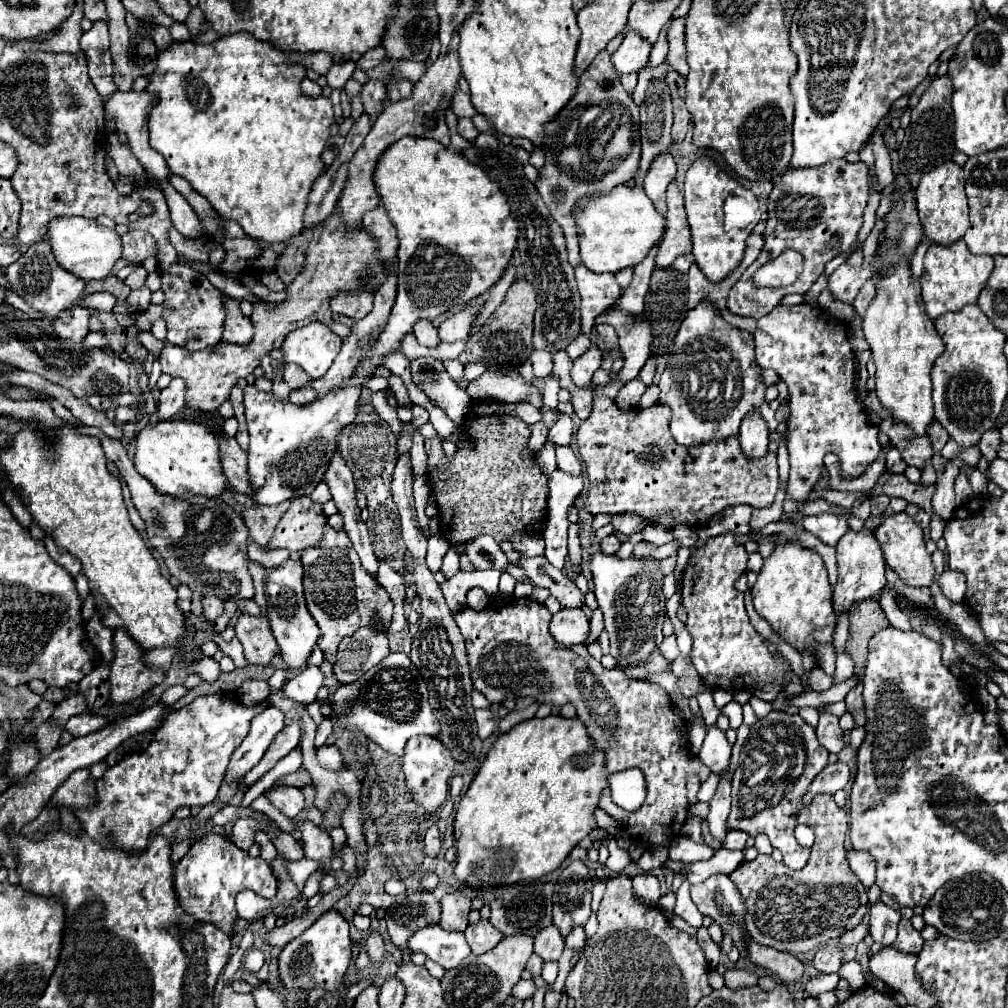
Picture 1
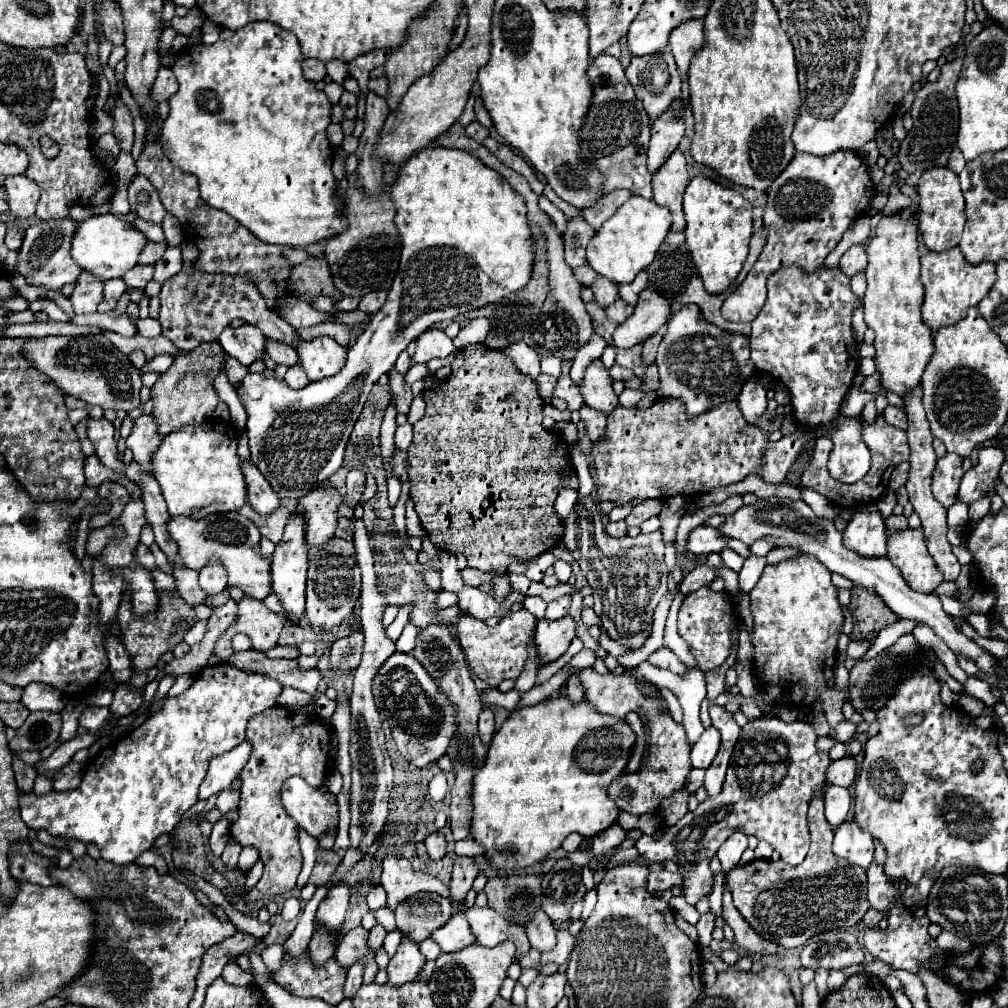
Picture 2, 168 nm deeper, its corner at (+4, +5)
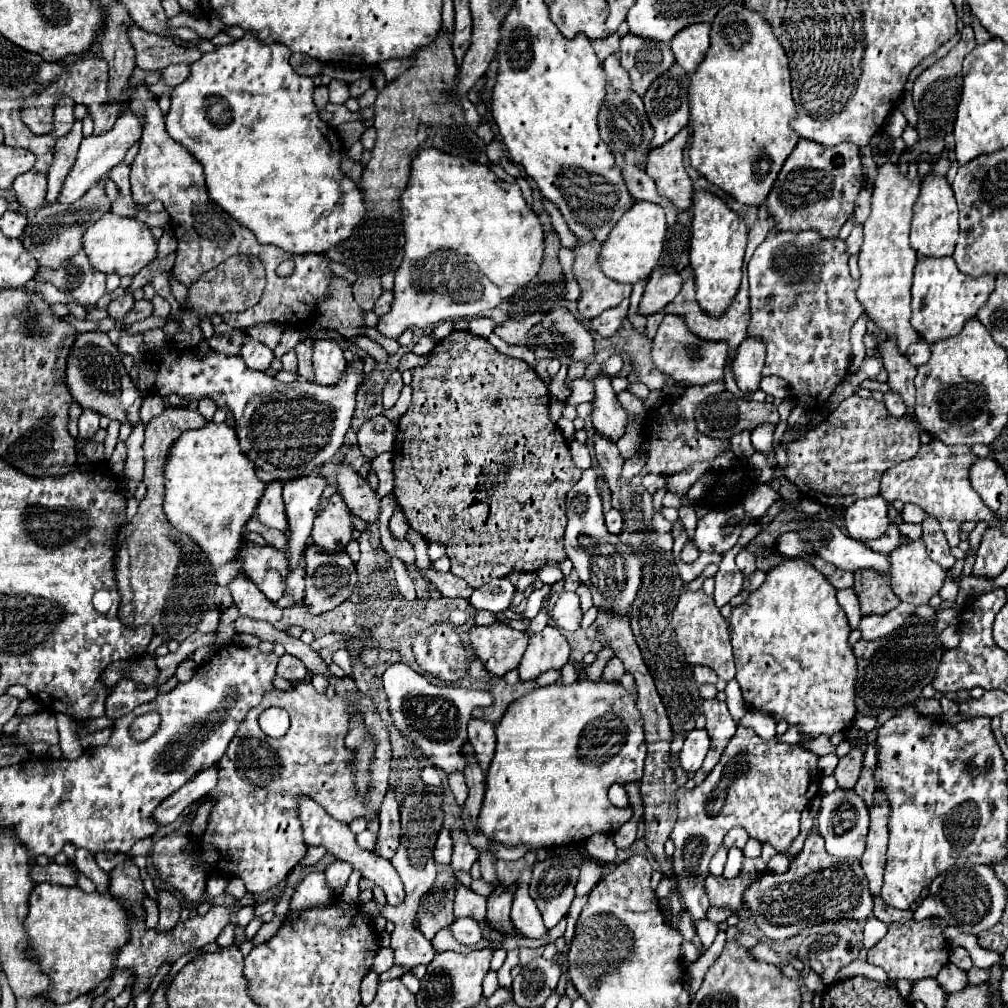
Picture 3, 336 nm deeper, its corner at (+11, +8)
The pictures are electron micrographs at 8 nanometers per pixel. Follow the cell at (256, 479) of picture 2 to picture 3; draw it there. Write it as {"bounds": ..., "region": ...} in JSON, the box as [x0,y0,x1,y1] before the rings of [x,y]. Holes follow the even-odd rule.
{"bounds":[257,482,289,532],"region":[[[281,482],[267,484],[267,490],[265,490],[265,494],[259,502],[259,508],[257,508],[257,518],[269,528],[289,532],[285,504],[281,498]]]}

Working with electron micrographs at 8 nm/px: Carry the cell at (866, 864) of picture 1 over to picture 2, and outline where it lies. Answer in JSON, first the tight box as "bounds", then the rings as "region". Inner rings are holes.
{"bounds":[832,821,874,869],"region":[[[854,821],[842,823],[834,829],[834,843],[832,851],[836,857],[842,857],[850,861],[852,865],[860,865],[862,869],[868,869],[874,859],[874,841],[868,837],[868,833],[860,831],[860,827]]]}

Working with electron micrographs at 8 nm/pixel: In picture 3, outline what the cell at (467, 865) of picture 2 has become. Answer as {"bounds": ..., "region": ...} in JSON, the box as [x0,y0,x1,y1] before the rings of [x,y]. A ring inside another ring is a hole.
{"bounds":[451,828,477,872],"region":[[[459,828],[451,830],[451,838],[453,838],[453,862],[451,862],[451,868],[453,870],[465,870],[469,872],[471,870],[471,864],[477,860],[477,850],[469,844],[467,840],[467,834]]]}

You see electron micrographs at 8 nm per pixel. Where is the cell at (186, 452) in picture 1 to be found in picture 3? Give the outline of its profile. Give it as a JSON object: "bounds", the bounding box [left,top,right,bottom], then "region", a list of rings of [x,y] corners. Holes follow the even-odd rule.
{"bounds":[163,422,267,568],"region":[[[209,422],[201,430],[185,432],[177,440],[177,446],[173,446],[173,454],[169,456],[169,462],[165,466],[165,504],[163,504],[163,510],[169,518],[169,522],[177,530],[187,532],[189,536],[195,538],[195,542],[209,556],[211,566],[219,568],[241,550],[241,542],[243,542],[241,536],[245,532],[245,524],[249,522],[249,518],[255,516],[255,508],[257,508],[265,488],[267,488],[267,484],[259,480],[259,476],[255,472],[255,464],[241,452],[233,426]]]}

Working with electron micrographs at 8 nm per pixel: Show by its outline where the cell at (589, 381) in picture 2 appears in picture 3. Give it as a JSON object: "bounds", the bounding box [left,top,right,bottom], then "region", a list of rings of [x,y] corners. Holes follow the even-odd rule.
{"bounds":[591,376,629,442],"region":[[[605,376],[595,378],[595,400],[593,400],[593,414],[591,414],[591,422],[597,430],[597,434],[601,434],[603,438],[617,442],[625,430],[627,430],[627,422],[629,422],[629,414],[621,408],[621,404],[617,402],[617,396],[611,388],[611,380]]]}

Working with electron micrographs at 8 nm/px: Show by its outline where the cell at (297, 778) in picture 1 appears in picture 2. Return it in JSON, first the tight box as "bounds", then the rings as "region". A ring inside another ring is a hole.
{"bounds":[230,707,332,901],"region":[[[272,707],[256,717],[252,717],[252,721],[248,723],[248,729],[246,729],[246,739],[252,743],[252,755],[240,773],[240,779],[242,779],[240,805],[238,805],[240,817],[236,823],[230,825],[230,833],[240,845],[254,845],[260,851],[260,857],[264,861],[262,879],[247,893],[250,901],[256,901],[263,897],[278,897],[278,895],[292,891],[296,887],[296,879],[298,879],[298,873],[302,867],[302,855],[300,855],[300,847],[298,847],[298,825],[292,821],[292,817],[288,817],[288,813],[284,811],[284,807],[280,803],[280,785],[288,777],[294,777],[294,775],[302,777],[308,785],[322,785],[324,775],[326,775],[328,767],[332,765],[332,757],[330,757],[330,729],[326,729],[316,717],[312,717],[310,721],[306,721],[300,727],[292,727],[290,709],[286,709],[286,707]]]}

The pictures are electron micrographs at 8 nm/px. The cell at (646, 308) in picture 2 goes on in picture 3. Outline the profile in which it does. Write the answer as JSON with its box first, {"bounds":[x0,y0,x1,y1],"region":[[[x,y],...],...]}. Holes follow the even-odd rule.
{"bounds":[639,266,683,316],"region":[[[659,266],[647,280],[639,312],[647,316],[663,310],[681,292],[681,284],[683,278],[673,266]]]}

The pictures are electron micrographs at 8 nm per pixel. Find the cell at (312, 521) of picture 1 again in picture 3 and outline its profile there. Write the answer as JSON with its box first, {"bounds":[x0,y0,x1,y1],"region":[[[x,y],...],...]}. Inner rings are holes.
{"bounds":[311,494,355,552],"region":[[[335,494],[329,500],[327,510],[323,510],[315,518],[311,536],[313,536],[313,542],[319,544],[321,548],[325,548],[329,552],[339,552],[339,550],[345,550],[345,546],[351,542],[353,530],[355,530],[355,526],[351,522],[349,508]]]}

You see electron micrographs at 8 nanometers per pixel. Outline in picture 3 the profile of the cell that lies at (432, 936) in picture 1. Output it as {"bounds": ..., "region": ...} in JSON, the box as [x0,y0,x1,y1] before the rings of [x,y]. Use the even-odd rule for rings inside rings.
{"bounds":[451,918,483,946],"region":[[[457,918],[451,924],[451,932],[457,938],[457,942],[465,944],[465,946],[473,946],[483,938],[483,932],[473,918]]]}

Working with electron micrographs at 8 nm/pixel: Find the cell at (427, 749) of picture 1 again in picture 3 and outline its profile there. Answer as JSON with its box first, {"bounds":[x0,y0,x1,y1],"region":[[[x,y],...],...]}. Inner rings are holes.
{"bounds":[449,774,469,808],"region":[[[449,774],[449,786],[451,786],[453,796],[457,798],[457,804],[463,808],[465,800],[467,800],[467,792],[469,792],[463,774]]]}

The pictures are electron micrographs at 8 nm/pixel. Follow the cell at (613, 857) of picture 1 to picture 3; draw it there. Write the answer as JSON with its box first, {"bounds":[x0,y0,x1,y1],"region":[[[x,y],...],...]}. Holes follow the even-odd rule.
{"bounds":[671,726,819,920],"region":[[[737,726],[735,736],[729,740],[721,760],[715,764],[715,768],[709,772],[703,784],[695,786],[693,790],[679,788],[679,816],[677,824],[671,832],[671,840],[675,842],[675,854],[673,854],[673,866],[677,866],[677,878],[681,878],[681,890],[685,890],[685,910],[689,910],[689,916],[693,920],[707,920],[707,912],[711,908],[709,898],[705,890],[701,890],[701,878],[709,872],[709,860],[715,854],[715,850],[721,846],[723,836],[733,826],[743,826],[751,838],[771,844],[777,850],[787,850],[789,844],[799,836],[801,832],[801,812],[807,808],[811,798],[817,794],[819,788],[819,768],[817,768],[819,756],[813,752],[781,744],[777,740],[763,740],[759,738],[751,728]]]}

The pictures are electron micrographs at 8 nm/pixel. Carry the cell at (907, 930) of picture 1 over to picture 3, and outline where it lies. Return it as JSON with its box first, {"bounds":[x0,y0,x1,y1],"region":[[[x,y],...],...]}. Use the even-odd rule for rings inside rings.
{"bounds":[867,918,949,982],"region":[[[927,918],[927,920],[911,920],[907,924],[891,924],[885,938],[875,944],[869,952],[867,952],[867,962],[881,966],[889,980],[911,980],[917,982],[921,978],[935,978],[939,974],[939,970],[949,962],[949,946],[945,942],[943,930],[945,930],[947,922],[941,918]]]}

